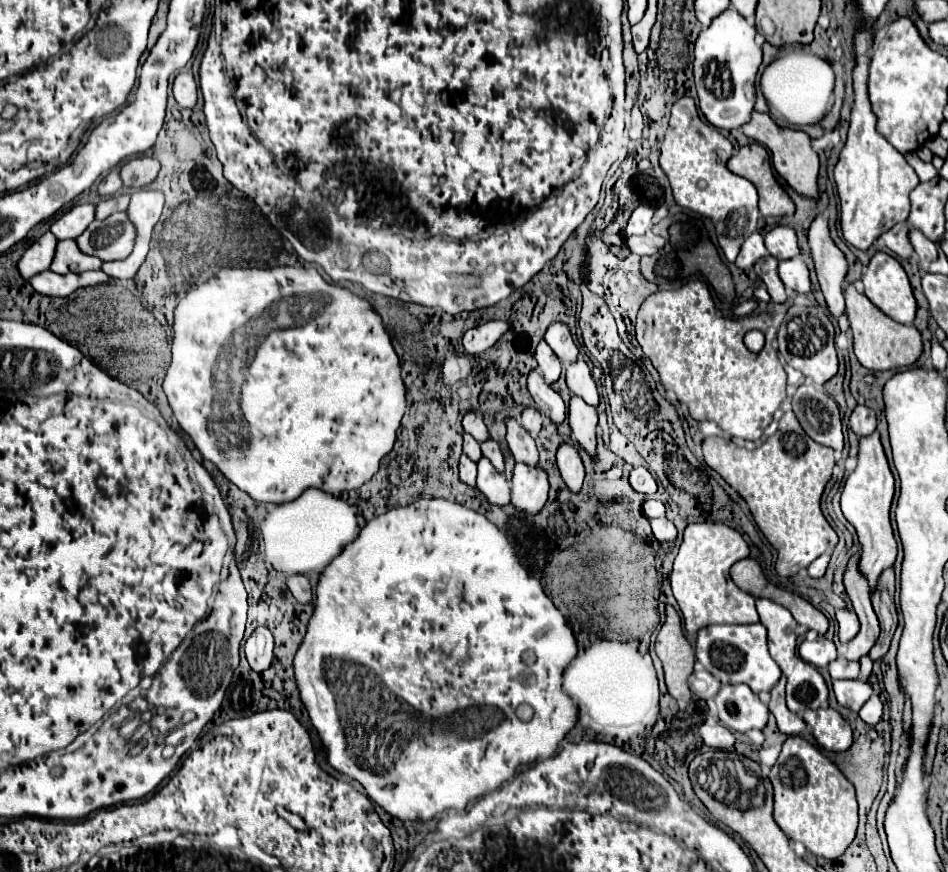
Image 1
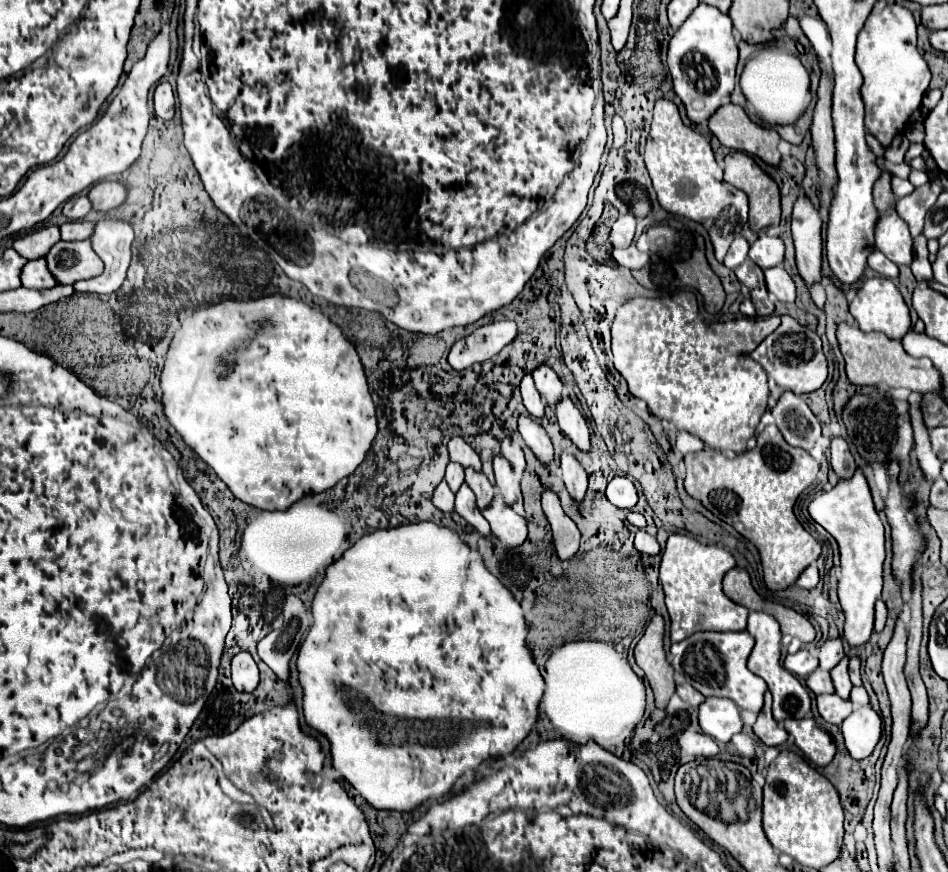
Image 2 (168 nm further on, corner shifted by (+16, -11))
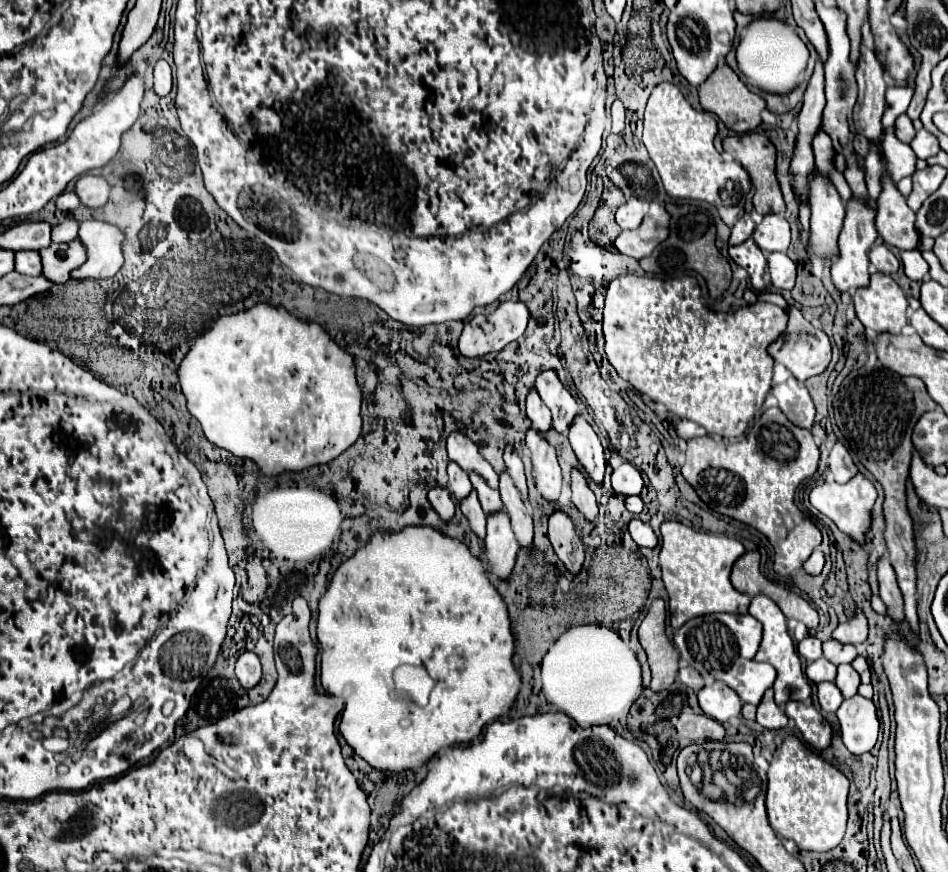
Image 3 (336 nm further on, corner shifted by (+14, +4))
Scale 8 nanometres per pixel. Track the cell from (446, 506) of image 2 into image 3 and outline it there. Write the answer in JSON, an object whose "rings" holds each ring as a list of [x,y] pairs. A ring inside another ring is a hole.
{"rings":[[[434,487],[434,489],[430,489],[430,493],[428,493],[428,501],[430,501],[430,505],[432,505],[432,509],[438,513],[438,517],[444,521],[444,523],[448,523],[452,517],[454,517],[454,509],[456,509],[456,505],[454,505],[454,501],[452,501],[452,497],[450,497],[450,491],[446,491],[446,489],[438,489],[438,487]]]}

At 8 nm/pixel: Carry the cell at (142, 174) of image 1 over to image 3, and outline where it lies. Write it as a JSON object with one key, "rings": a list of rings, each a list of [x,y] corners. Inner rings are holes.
{"rings":[[[84,175],[74,183],[74,193],[78,195],[80,203],[84,207],[102,207],[108,201],[110,195],[110,187],[102,177],[94,177],[94,175]]]}

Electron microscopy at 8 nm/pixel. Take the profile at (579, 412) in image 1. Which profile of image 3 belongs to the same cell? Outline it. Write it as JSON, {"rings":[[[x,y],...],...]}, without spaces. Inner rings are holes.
{"rings":[[[580,469],[572,471],[572,505],[584,515],[586,521],[594,521],[598,517],[598,505],[596,497],[588,487],[586,477],[582,475]]]}

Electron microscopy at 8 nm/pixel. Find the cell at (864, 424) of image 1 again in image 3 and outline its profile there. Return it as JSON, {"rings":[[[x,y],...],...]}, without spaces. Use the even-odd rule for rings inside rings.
{"rings":[[[836,443],[834,449],[830,451],[830,465],[828,465],[828,469],[834,475],[836,483],[846,483],[846,481],[850,481],[858,473],[856,465],[852,463],[850,453],[846,451],[846,447],[842,443]]]}

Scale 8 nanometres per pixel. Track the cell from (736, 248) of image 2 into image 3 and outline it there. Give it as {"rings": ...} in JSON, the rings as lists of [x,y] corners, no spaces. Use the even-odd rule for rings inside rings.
{"rings":[[[744,213],[732,227],[732,235],[728,239],[728,245],[740,245],[742,241],[746,241],[750,235],[754,233],[754,221],[750,217],[750,213]]]}

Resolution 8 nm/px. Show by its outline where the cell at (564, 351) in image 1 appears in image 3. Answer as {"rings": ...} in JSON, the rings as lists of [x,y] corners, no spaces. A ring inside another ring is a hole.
{"rings":[[[542,371],[536,379],[536,391],[544,405],[552,411],[552,427],[558,433],[566,433],[580,413],[574,395],[560,383],[554,371]]]}

